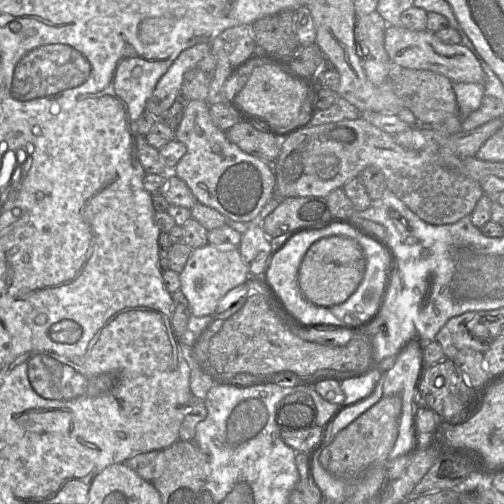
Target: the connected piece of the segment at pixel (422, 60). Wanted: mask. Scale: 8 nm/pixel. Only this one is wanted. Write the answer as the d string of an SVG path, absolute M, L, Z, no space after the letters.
M390 26L385 30L385 49L391 59L392 63L404 68L430 70L442 74L449 78L452 83L480 83L485 81L485 73L481 67L476 56L463 43L460 44L446 44L441 41L434 32L425 30L410 30L404 26Z

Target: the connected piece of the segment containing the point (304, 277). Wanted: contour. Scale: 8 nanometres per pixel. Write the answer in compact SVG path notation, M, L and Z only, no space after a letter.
M328 236L314 242L304 255L298 271L298 285L304 297L321 307L345 302L359 287L366 269L362 247L352 238Z

